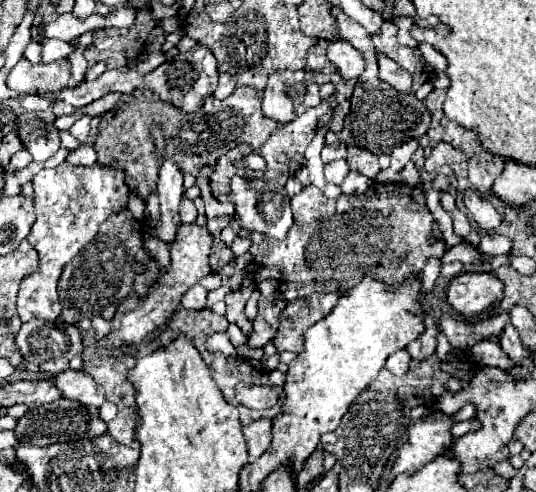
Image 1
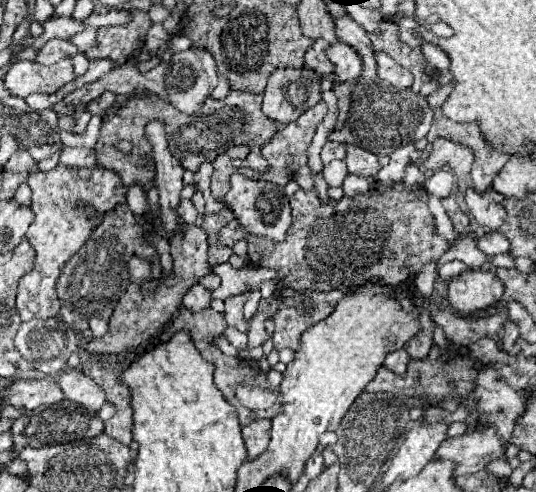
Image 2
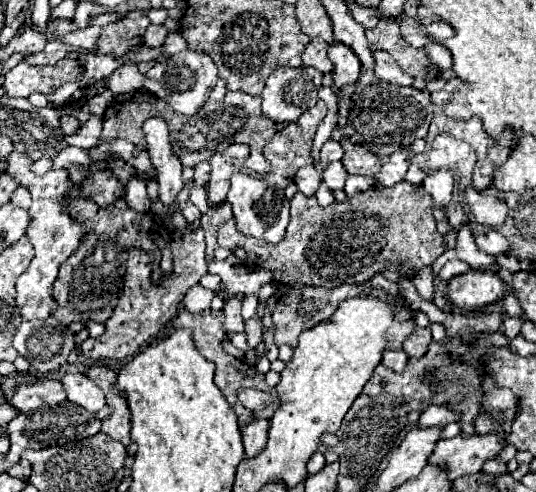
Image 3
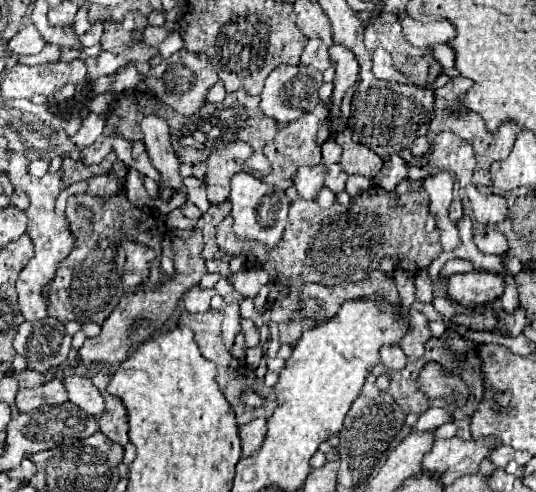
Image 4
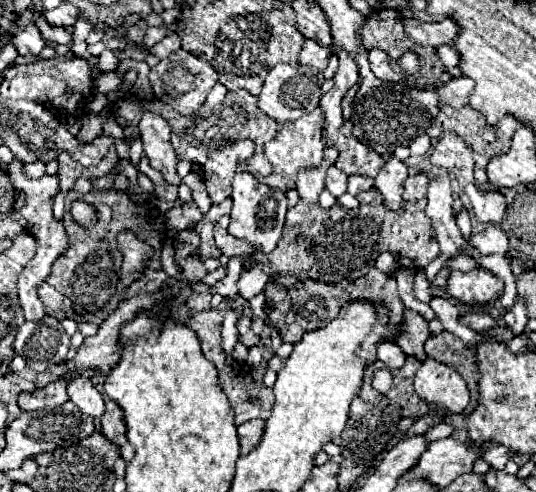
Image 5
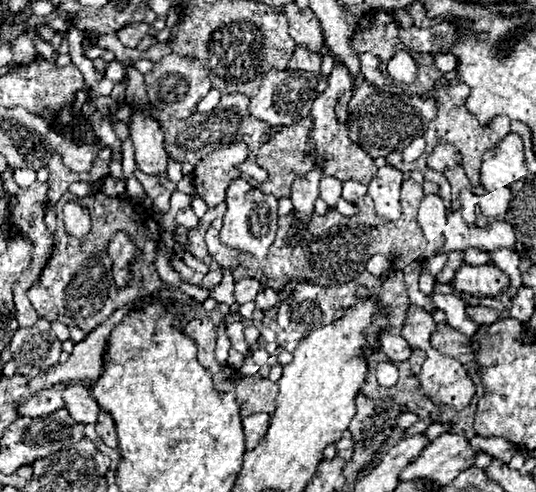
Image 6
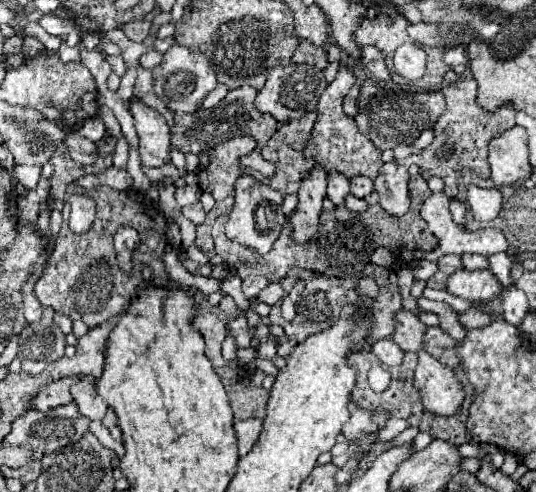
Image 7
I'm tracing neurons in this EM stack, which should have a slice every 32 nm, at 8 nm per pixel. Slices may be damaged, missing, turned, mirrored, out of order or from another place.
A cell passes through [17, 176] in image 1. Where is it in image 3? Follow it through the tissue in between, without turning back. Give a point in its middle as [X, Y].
[7, 184]

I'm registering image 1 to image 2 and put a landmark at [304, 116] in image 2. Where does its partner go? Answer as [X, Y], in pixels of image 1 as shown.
[304, 116]

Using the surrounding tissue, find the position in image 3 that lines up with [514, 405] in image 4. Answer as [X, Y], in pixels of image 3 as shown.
[514, 405]

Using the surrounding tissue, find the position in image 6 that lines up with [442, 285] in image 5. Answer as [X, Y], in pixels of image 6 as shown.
[449, 279]

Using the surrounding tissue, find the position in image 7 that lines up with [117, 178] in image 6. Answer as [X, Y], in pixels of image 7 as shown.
[124, 172]

